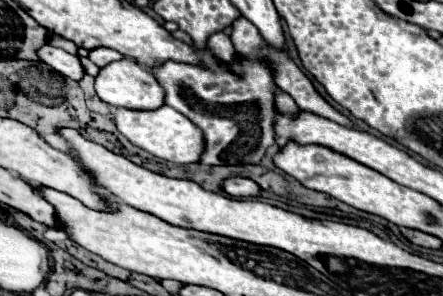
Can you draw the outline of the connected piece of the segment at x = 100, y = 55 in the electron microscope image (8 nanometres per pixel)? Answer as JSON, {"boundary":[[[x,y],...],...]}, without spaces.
{"boundary":[[[98,47],[98,49],[90,51],[90,57],[88,57],[88,59],[90,59],[92,63],[96,63],[98,67],[106,67],[108,63],[122,59],[122,55],[120,55],[118,51],[114,51],[114,49],[104,49],[104,47]]]}

